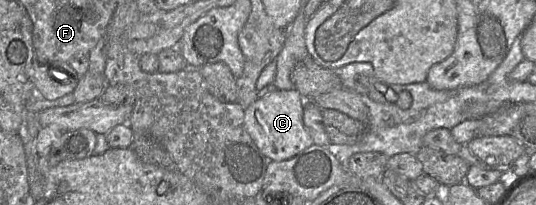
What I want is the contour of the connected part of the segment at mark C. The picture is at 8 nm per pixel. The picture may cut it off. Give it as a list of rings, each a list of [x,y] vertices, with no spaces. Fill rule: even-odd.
[[[295,88],[276,90],[263,98],[258,98],[245,110],[245,128],[257,148],[270,161],[290,159],[315,144],[303,124],[305,101]]]

